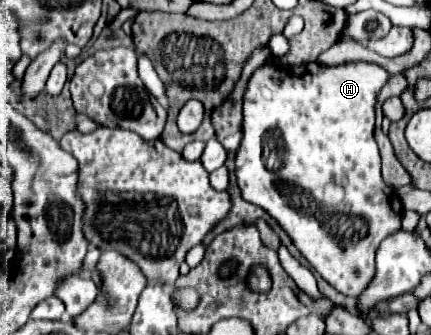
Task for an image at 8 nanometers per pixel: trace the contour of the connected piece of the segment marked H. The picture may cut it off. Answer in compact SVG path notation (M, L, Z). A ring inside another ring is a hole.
M350 61L342 65L320 65L316 63L316 69L312 67L312 73L304 71L302 67L278 67L278 65L268 65L264 63L258 67L252 77L248 79L246 91L244 91L244 105L242 105L242 141L236 151L234 163L236 163L236 181L242 191L242 197L254 205L260 205L264 211L268 211L280 225L282 229L290 235L292 243L298 247L298 251L308 259L308 263L326 279L332 287L336 287L340 293L348 297L358 297L370 279L374 277L374 251L378 249L378 243L386 239L388 235L400 231L400 221L402 221L402 203L400 197L394 189L388 187L386 193L386 183L382 181L380 175L380 155L378 155L378 145L374 141L374 103L376 103L376 93L380 87L386 83L388 73L376 65L376 63L366 63L366 61Z

